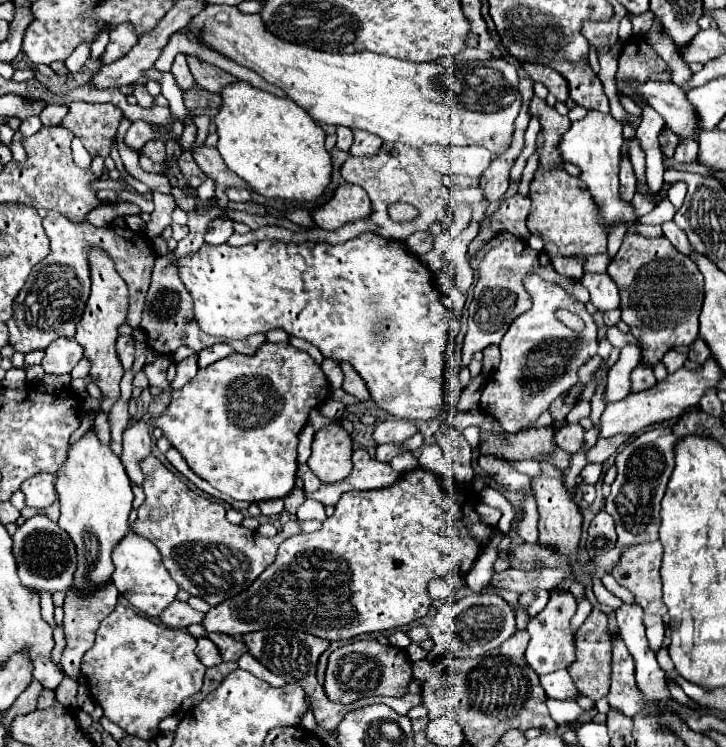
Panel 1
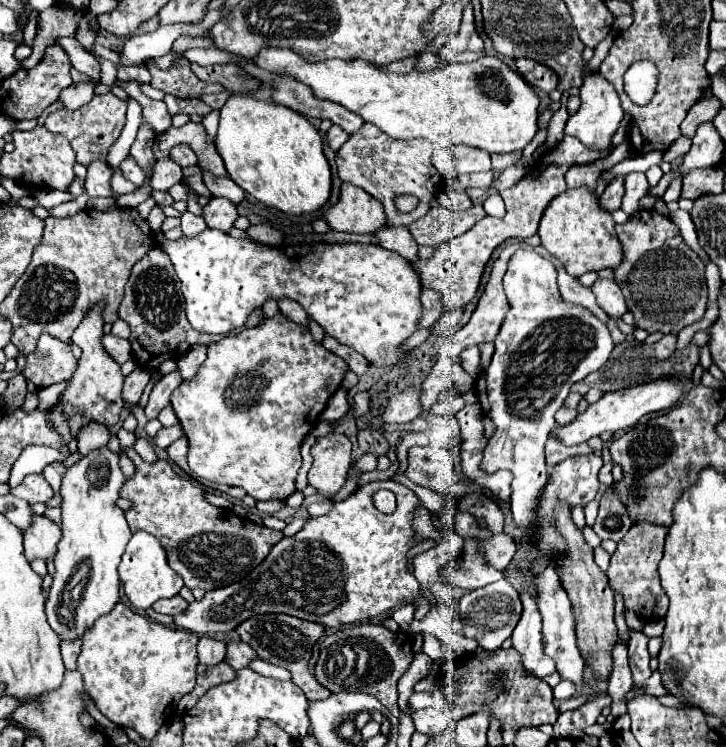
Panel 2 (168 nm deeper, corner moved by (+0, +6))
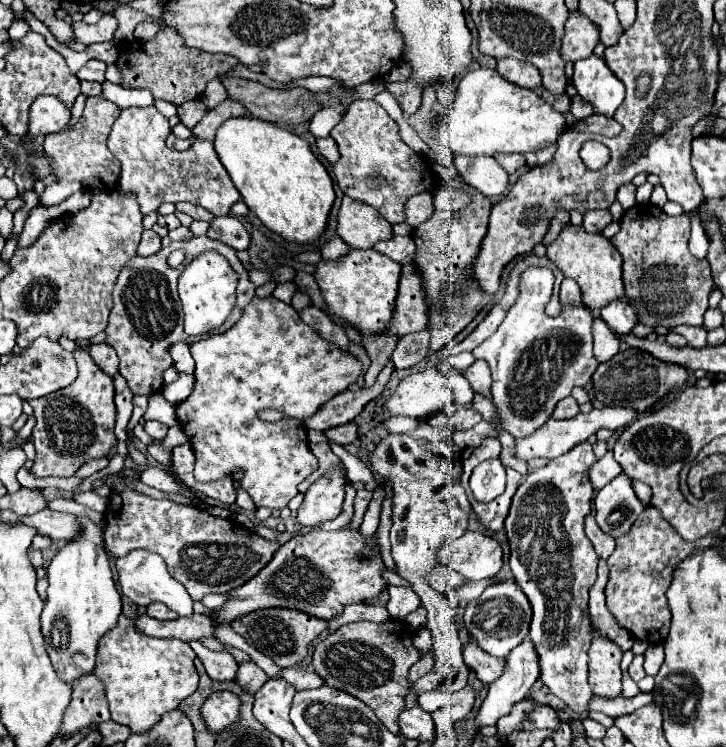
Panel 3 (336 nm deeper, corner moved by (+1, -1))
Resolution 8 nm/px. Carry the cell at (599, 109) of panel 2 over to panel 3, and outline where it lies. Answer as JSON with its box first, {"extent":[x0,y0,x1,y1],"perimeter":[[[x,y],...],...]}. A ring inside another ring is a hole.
{"extent":[573,54,625,118],"perimeter":[[[597,54],[575,62],[573,86],[583,96],[583,100],[589,100],[589,104],[593,104],[595,114],[605,114],[609,118],[625,96],[623,82],[611,72],[603,56]]]}

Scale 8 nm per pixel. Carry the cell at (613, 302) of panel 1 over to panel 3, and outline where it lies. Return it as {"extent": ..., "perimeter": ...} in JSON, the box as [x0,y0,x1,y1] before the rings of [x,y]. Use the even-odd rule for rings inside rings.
{"extent":[601,300,639,332],"perimeter":[[[613,300],[613,304],[601,308],[601,318],[607,322],[611,330],[617,332],[631,332],[639,324],[637,312],[627,300]]]}

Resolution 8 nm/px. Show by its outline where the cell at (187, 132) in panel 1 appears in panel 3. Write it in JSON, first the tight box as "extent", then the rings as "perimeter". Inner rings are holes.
{"extent":[177,99,208,130],"perimeter":[[[200,99],[191,100],[177,107],[182,123],[192,130],[207,113],[208,109]]]}

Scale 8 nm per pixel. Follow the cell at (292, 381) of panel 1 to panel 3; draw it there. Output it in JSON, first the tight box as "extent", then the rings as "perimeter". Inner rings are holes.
{"extent":[177,296,361,508],"perimeter":[[[253,296],[233,328],[223,334],[211,334],[193,342],[191,356],[195,358],[195,388],[185,402],[177,404],[177,418],[193,448],[197,450],[197,480],[211,482],[243,468],[245,476],[241,484],[257,508],[285,508],[287,502],[297,496],[297,486],[317,470],[317,458],[309,450],[309,440],[301,418],[315,414],[319,406],[323,406],[335,394],[347,390],[349,384],[357,382],[361,374],[361,362],[351,352],[341,350],[329,340],[323,340],[299,318],[291,304],[285,304],[275,296]],[[265,408],[283,412],[285,420],[277,424],[257,420],[257,412]]]}

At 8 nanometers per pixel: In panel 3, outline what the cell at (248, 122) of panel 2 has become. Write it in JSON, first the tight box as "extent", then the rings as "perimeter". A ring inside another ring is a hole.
{"extent":[215,116,335,244],"perimeter":[[[241,116],[241,118],[229,118],[219,126],[215,136],[215,150],[221,164],[229,172],[235,188],[241,192],[243,202],[263,222],[263,226],[267,226],[271,232],[279,234],[287,242],[295,244],[315,242],[317,238],[323,236],[335,200],[335,192],[331,176],[327,174],[325,166],[317,160],[317,156],[311,152],[305,140],[265,120]]]}

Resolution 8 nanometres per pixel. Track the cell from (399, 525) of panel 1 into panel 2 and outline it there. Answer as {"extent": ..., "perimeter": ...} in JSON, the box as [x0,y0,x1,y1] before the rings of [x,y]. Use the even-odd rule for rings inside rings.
{"extent":[174,481,422,635],"perimeter":[[[376,481],[358,487],[352,495],[348,495],[344,501],[334,503],[330,513],[322,517],[310,517],[302,531],[298,531],[292,537],[284,537],[280,543],[274,545],[266,561],[262,561],[252,573],[250,579],[242,579],[234,585],[208,591],[202,601],[194,601],[188,605],[186,613],[180,613],[174,617],[174,623],[186,631],[194,631],[198,635],[212,635],[212,633],[226,633],[236,629],[242,621],[254,615],[264,613],[286,613],[304,621],[312,621],[324,627],[338,625],[352,625],[370,621],[374,617],[386,615],[394,611],[394,607],[408,603],[412,599],[420,597],[418,581],[410,573],[410,557],[408,551],[422,543],[422,539],[414,539],[416,531],[412,527],[414,511],[422,507],[420,499],[404,485],[394,481]],[[378,489],[390,489],[396,495],[396,513],[384,515],[372,505],[372,493]]]}

